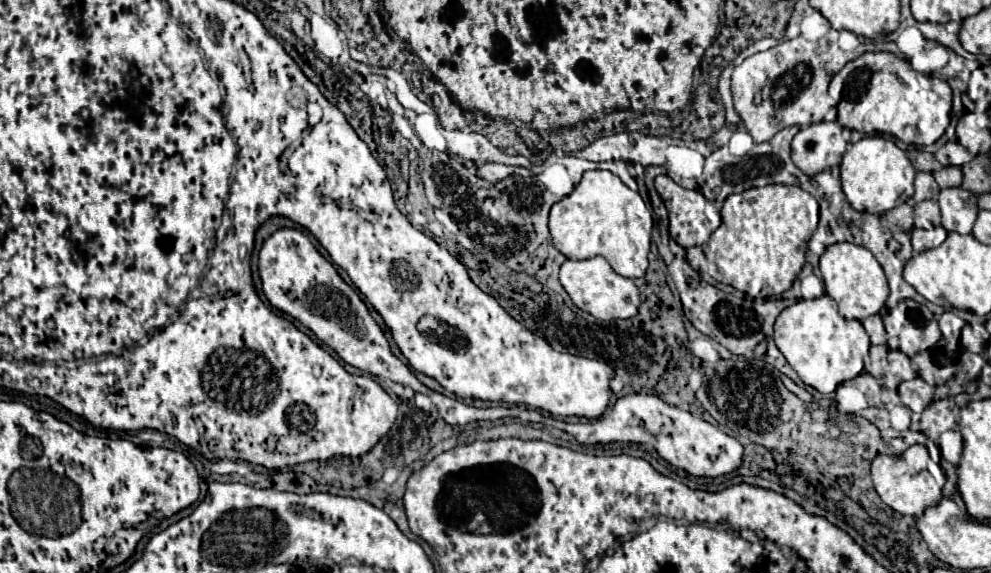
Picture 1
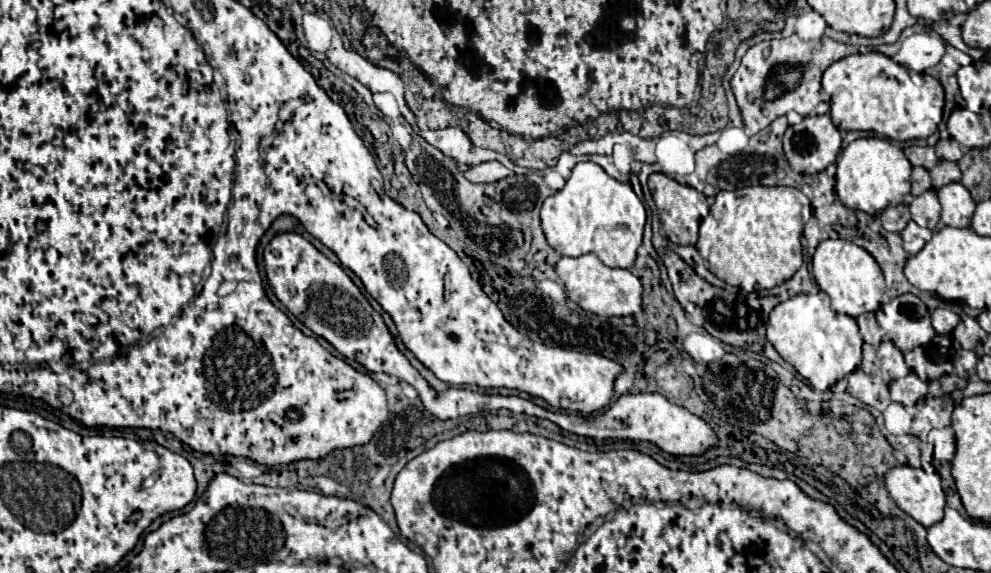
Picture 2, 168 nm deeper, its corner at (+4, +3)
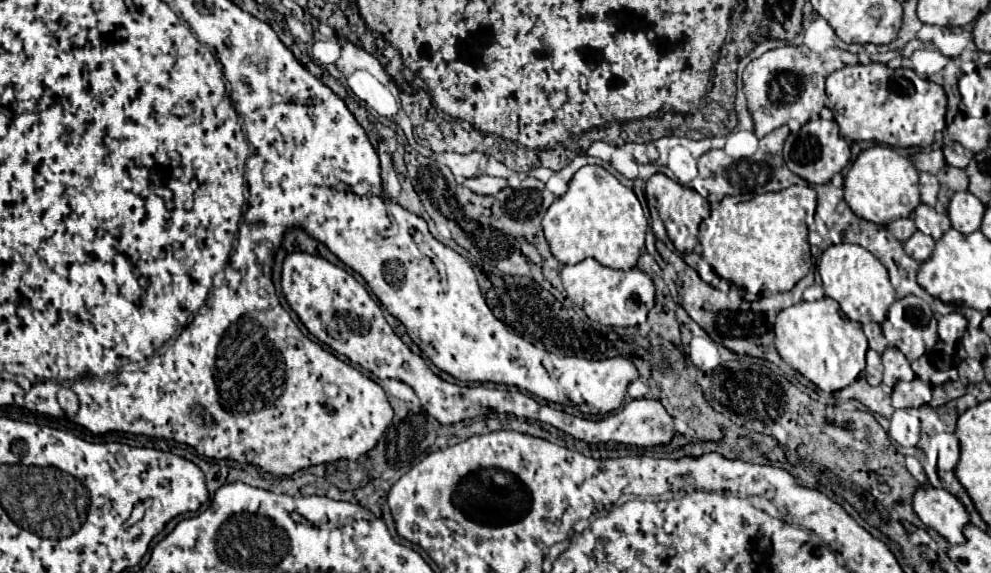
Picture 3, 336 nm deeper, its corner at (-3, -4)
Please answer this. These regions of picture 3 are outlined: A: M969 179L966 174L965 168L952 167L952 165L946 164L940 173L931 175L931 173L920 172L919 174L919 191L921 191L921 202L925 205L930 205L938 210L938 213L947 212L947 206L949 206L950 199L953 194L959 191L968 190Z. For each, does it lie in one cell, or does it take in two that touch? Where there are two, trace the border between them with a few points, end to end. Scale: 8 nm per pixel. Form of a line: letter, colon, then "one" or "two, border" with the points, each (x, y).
A: two, border (936, 176), (939, 190), (934, 206)

